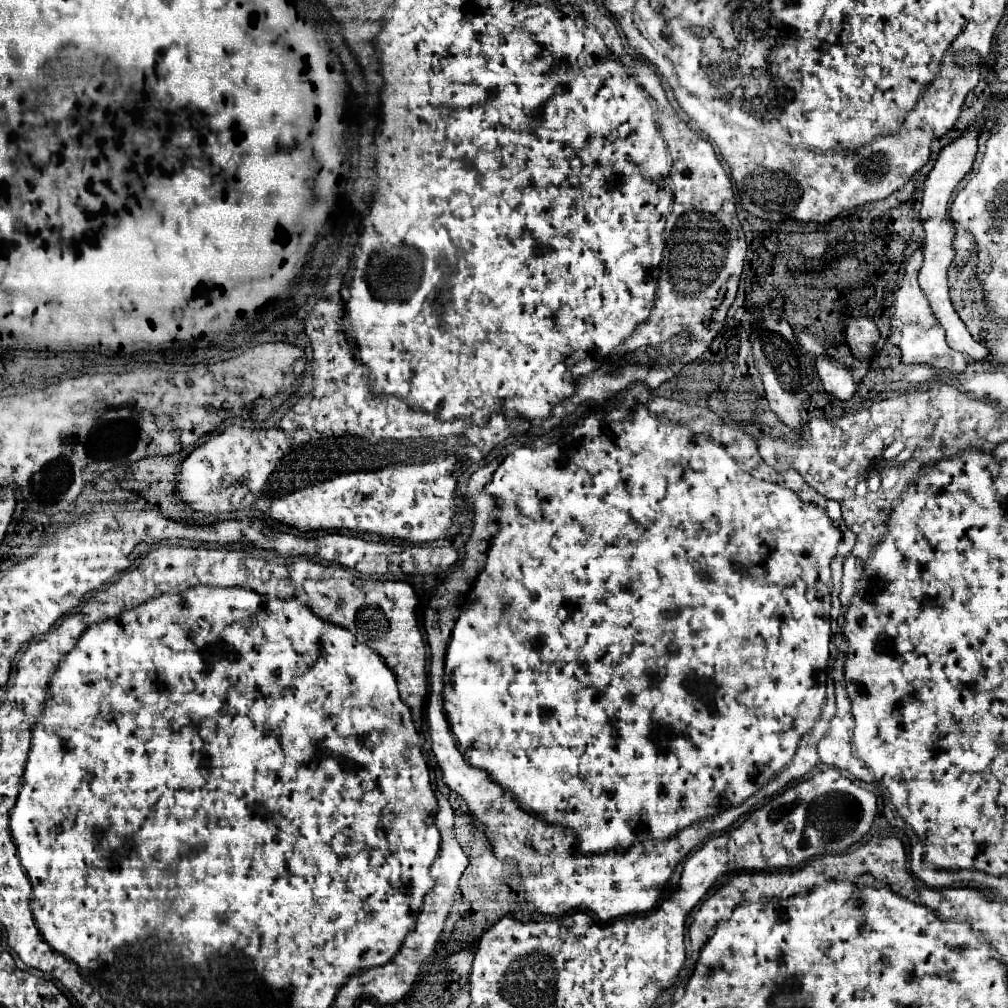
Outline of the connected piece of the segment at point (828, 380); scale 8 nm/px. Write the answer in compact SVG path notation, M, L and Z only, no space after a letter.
M819 357L817 359L817 373L823 383L823 389L829 395L833 395L841 401L849 401L853 397L855 383L853 383L853 377L845 365L841 365L829 357Z

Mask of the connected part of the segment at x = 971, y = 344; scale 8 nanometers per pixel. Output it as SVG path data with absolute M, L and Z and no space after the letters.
M979 119L977 123L969 125L955 141L947 143L933 169L929 171L927 179L925 179L925 187L923 187L923 207L921 207L921 223L923 223L923 229L925 229L925 245L923 245L923 267L919 271L919 287L923 289L937 321L943 325L945 333L947 333L947 343L951 349L971 357L973 361L981 361L989 355L989 349L983 347L981 343L977 343L971 333L967 331L965 323L961 321L961 317L957 315L957 311L953 309L951 305L951 299L949 299L949 285L947 285L947 267L951 265L953 257L955 257L955 251L953 251L953 237L955 237L955 225L953 221L949 219L947 211L949 211L949 203L951 203L951 195L955 191L955 187L959 185L959 181L971 171L973 167L973 161L975 161L975 155L977 155L977 137L979 133L983 131L983 119Z

